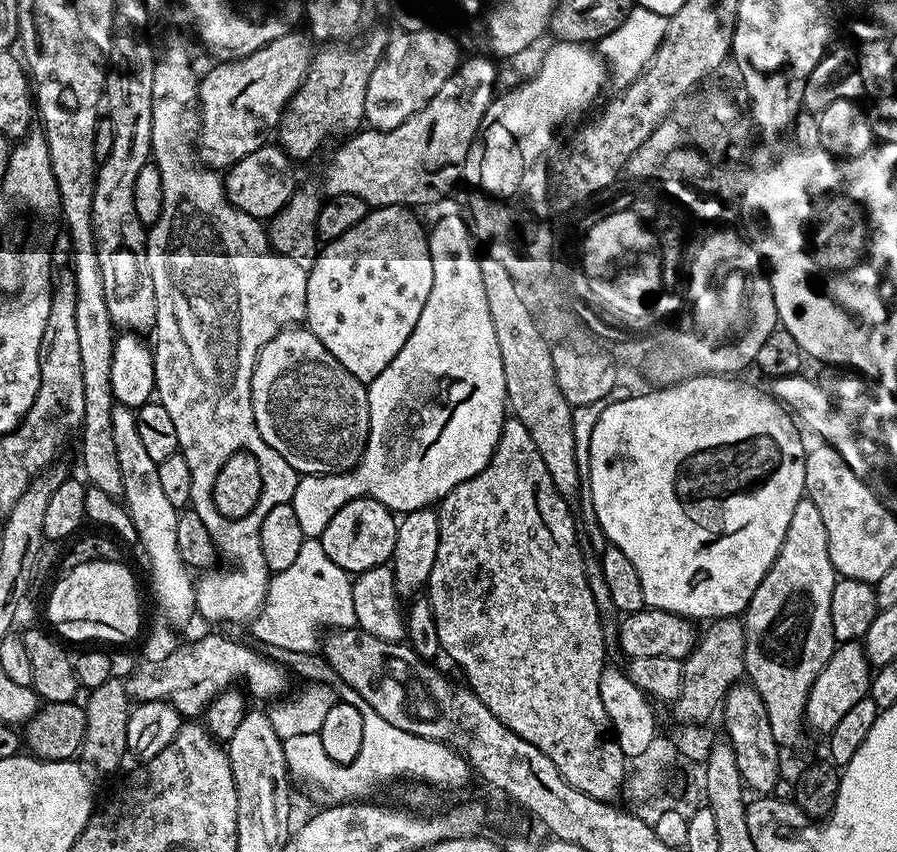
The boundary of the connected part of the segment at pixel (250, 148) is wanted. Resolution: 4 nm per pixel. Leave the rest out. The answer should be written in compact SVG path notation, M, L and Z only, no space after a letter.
M288 32L241 60L213 63L213 68L199 77L198 156L207 167L213 170L231 168L246 158L246 154L254 154L254 150L264 147L271 137L268 135L277 131L284 108L302 86L308 67L312 65L314 44L301 32Z

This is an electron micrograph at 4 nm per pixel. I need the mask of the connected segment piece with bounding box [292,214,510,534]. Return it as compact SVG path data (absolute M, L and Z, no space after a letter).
M446 214L438 219L433 228L429 229L428 245L430 246L431 262L433 263L433 285L430 286L430 298L426 298L426 306L422 306L422 315L418 317L418 322L414 326L414 334L406 338L406 346L398 350L394 362L378 374L368 385L368 409L370 410L370 426L368 427L368 445L364 448L364 453L360 455L360 461L355 468L346 472L334 472L330 476L306 476L301 475L296 482L296 489L292 495L292 509L294 514L298 514L298 522L302 526L305 534L318 534L326 530L330 518L346 506L346 502L356 499L358 496L369 496L371 500L380 500L393 514L403 514L413 512L419 508L430 508L439 505L445 496L454 490L462 482L474 478L490 462L494 450L500 441L502 426L509 415L508 395L506 394L506 373L502 370L502 350L498 350L498 333L494 330L494 318L490 316L490 302L486 300L486 286L482 279L480 256L476 250L476 236L469 224L469 221L458 214Z

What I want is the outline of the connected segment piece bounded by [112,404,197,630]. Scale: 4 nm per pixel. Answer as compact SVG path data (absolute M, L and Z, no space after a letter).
M116 404L112 414L115 449L118 450L118 461L125 482L122 500L136 527L138 544L144 547L148 564L152 567L152 592L156 595L156 608L166 616L174 629L181 630L191 622L192 616L194 620L197 610L193 573L182 562L182 554L178 554L178 510L170 506L158 479L158 464L144 449L142 437L138 435L136 412Z

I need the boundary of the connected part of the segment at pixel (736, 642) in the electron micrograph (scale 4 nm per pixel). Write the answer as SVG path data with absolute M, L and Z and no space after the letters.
M727 616L721 620L711 621L708 628L699 633L694 650L682 661L682 690L674 701L677 721L680 724L707 725L712 715L721 711L726 694L735 684L741 683L744 676L744 622L735 616Z

